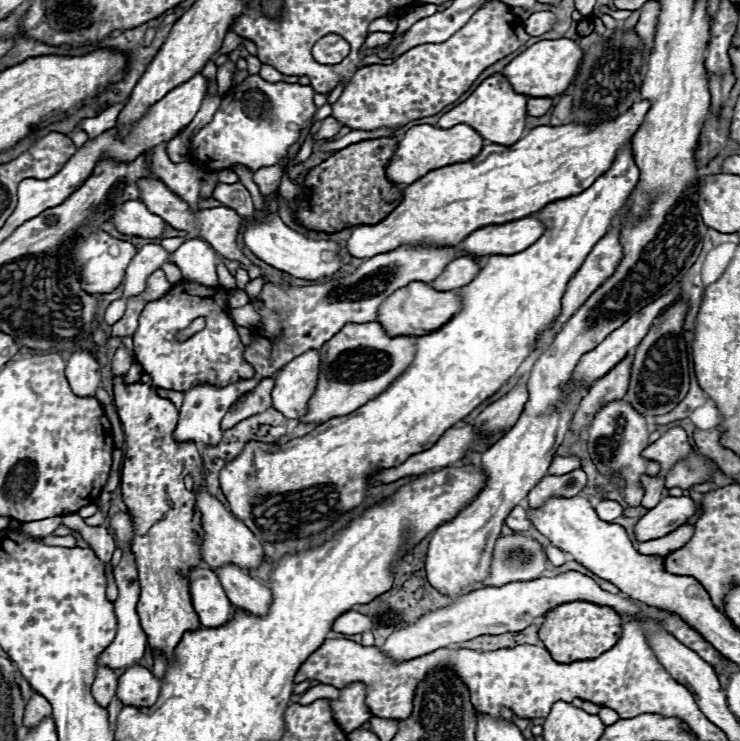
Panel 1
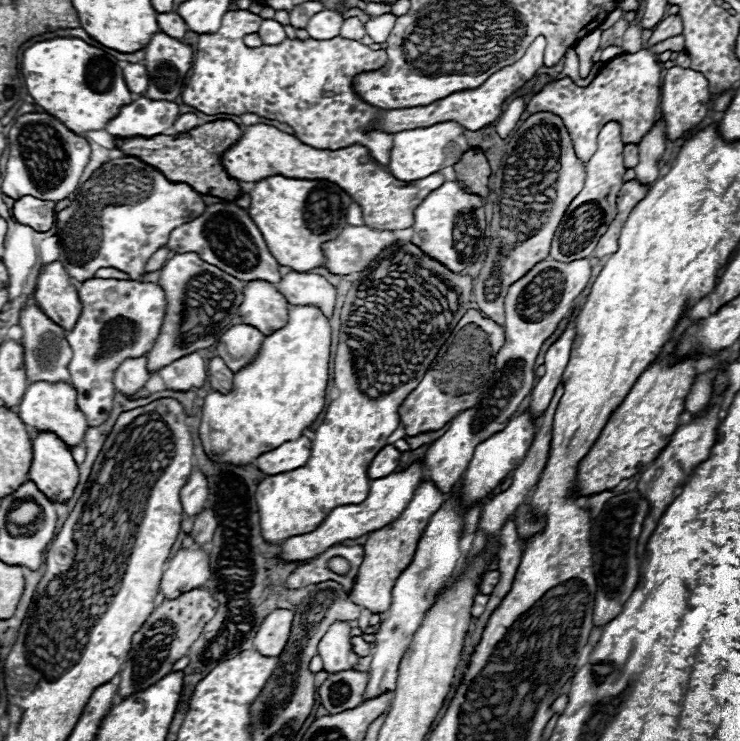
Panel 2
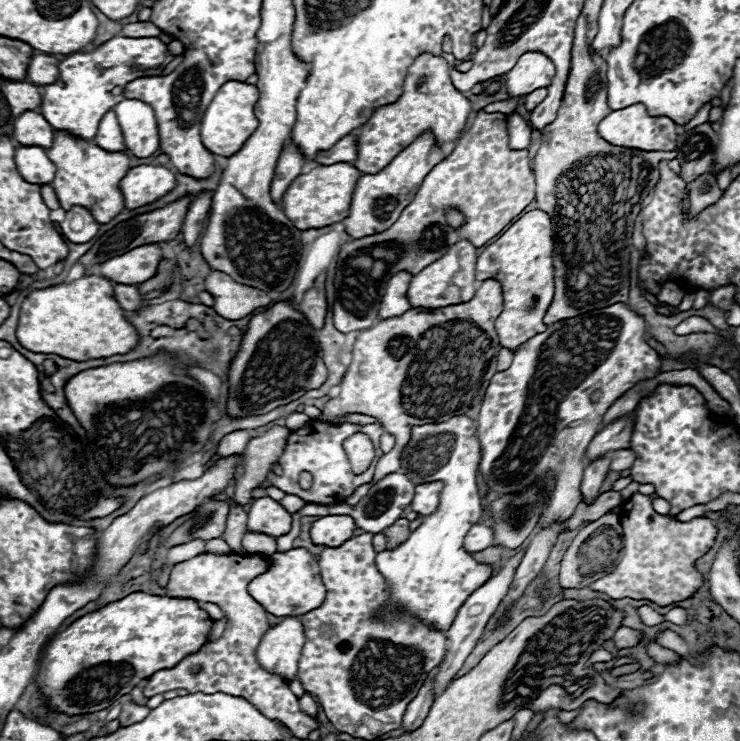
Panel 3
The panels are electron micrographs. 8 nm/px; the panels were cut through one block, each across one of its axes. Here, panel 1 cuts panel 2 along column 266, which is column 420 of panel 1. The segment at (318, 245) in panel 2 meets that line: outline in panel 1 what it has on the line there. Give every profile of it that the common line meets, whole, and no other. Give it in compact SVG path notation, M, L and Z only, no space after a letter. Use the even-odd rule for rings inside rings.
M640 100L626 114L610 122L600 122L596 126L584 126L584 124L538 126L526 138L514 142L512 146L488 144L482 148L482 152L476 158L432 170L426 176L412 182L410 186L406 186L402 192L402 202L382 222L354 228L352 236L346 240L346 250L354 258L372 258L374 254L384 254L386 250L396 250L398 246L418 246L418 244L456 246L468 234L480 230L482 226L512 222L542 210L550 202L580 194L610 168L610 164L616 158L616 152L624 142L628 142L634 136L634 132L644 122L648 110L650 110L650 102Z

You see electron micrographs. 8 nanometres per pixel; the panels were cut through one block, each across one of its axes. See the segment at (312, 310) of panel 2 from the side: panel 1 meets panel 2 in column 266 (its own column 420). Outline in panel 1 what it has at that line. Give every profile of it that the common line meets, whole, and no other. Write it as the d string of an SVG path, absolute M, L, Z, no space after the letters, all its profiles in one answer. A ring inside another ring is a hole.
M626 142L616 154L612 168L590 188L576 196L556 200L532 214L544 224L544 234L538 242L512 256L490 256L474 280L454 290L458 298L462 298L460 312L438 330L416 338L414 360L382 394L352 414L332 418L316 426L306 436L294 438L282 446L248 442L244 450L220 470L220 488L228 498L230 510L254 532L254 506L258 506L258 502L266 502L266 498L274 498L274 494L298 494L298 490L308 490L312 486L338 486L338 506L342 506L342 510L352 510L362 504L366 488L372 486L366 484L370 474L382 468L398 466L410 454L418 454L418 450L428 450L434 446L434 442L438 442L450 426L466 418L478 404L490 398L510 376L514 376L518 366L536 348L540 334L554 328L554 318L562 312L560 302L570 278L580 270L594 244L610 230L612 220L624 208L628 196L638 184L638 178L640 174L632 156L632 146Z

